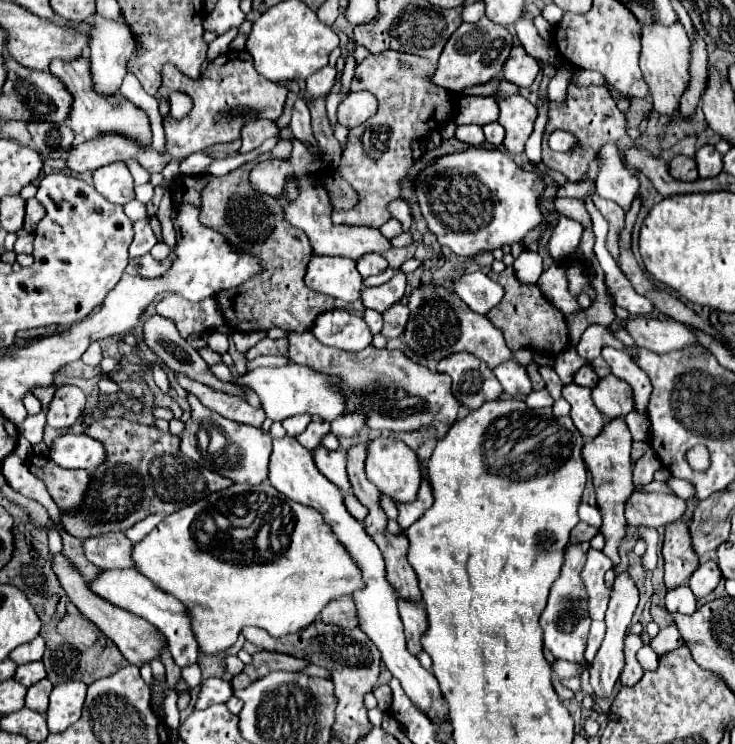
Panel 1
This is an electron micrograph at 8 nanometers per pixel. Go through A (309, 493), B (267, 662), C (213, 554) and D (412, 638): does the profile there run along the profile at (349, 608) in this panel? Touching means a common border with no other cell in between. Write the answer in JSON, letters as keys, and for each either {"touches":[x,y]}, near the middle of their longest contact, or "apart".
{"A":{"touches":[356,609]},"B":"apart","C":{"touches":[330,602]},"D":"apart"}

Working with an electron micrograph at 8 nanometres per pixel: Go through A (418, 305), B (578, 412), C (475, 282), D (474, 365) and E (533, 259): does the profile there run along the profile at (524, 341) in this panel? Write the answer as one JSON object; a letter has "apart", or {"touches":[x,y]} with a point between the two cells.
{"A":{"touches":[500,331]},"B":"apart","C":{"touches":[503,295]},"D":"apart","E":{"touches":[519,279]}}

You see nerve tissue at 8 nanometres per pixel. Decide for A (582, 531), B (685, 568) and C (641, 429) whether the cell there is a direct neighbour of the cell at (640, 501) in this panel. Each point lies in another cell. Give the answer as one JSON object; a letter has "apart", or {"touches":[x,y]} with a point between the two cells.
{"A":"apart","B":{"touches":[672,522]},"C":"apart"}

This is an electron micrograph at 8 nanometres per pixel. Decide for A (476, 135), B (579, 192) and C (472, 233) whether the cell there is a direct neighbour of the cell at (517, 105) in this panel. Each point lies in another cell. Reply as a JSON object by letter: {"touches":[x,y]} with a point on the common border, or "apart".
{"A":"apart","B":"apart","C":{"touches":[507,152]}}

